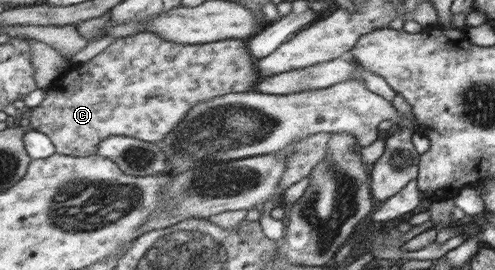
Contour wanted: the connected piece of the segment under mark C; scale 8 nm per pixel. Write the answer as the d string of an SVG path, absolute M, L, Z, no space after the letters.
M151 31L121 37L77 70L53 82L47 88L45 102L29 114L31 124L54 140L59 153L78 157L97 155L100 144L114 136L130 136L153 143L164 141L184 122L192 108L220 96L257 88L261 82L259 61L252 55L248 43L237 38L209 44L181 44Z

